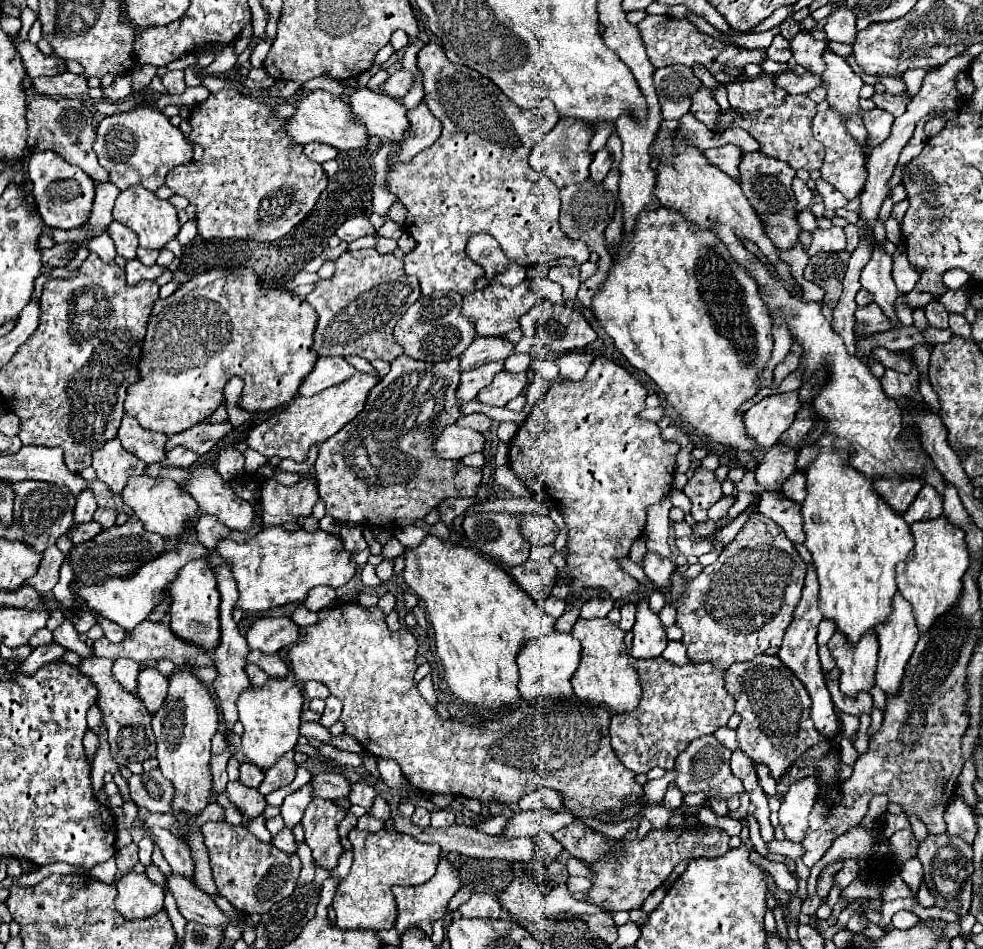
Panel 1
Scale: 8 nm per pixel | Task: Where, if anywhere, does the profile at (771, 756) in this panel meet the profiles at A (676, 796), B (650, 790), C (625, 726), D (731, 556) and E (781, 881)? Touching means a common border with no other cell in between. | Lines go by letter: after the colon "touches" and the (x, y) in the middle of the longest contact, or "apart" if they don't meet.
A: apart
B: apart
C: touches (729, 691)
D: touches (742, 661)
E: apart

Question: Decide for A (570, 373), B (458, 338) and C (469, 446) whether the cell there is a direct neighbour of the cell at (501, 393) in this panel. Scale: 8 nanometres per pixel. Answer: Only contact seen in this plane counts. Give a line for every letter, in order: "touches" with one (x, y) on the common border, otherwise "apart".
A: apart
B: apart
C: apart

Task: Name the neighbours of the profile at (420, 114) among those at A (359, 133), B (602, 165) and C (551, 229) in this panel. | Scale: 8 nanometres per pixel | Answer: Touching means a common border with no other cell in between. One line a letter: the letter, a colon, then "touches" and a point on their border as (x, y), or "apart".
A: apart
B: apart
C: touches (428, 146)

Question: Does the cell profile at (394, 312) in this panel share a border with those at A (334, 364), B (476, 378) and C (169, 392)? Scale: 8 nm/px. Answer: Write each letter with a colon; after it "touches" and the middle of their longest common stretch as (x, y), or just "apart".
A: touches (332, 355)
B: apart
C: touches (315, 325)

